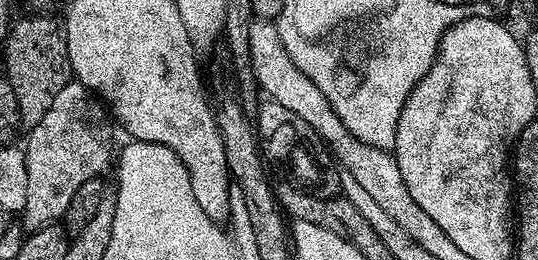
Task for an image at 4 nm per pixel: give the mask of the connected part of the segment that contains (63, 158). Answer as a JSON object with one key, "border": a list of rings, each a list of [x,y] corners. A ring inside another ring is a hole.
{"border":[[[70,82],[66,86],[62,86],[62,90],[58,90],[58,95],[54,98],[53,104],[50,105],[50,110],[46,110],[46,114],[42,114],[40,121],[34,125],[31,125],[30,131],[32,132],[28,136],[28,144],[23,145],[24,149],[24,161],[26,162],[26,172],[28,178],[28,186],[26,188],[26,206],[22,213],[22,228],[25,233],[37,232],[42,230],[46,226],[55,224],[63,221],[64,215],[66,214],[66,206],[70,206],[70,202],[74,198],[74,193],[82,187],[82,182],[90,182],[91,180],[97,179],[101,175],[100,171],[107,166],[108,163],[113,163],[114,160],[114,148],[112,152],[112,124],[113,121],[110,119],[110,112],[107,107],[98,99],[96,93],[91,92],[85,84],[79,82]]]}

